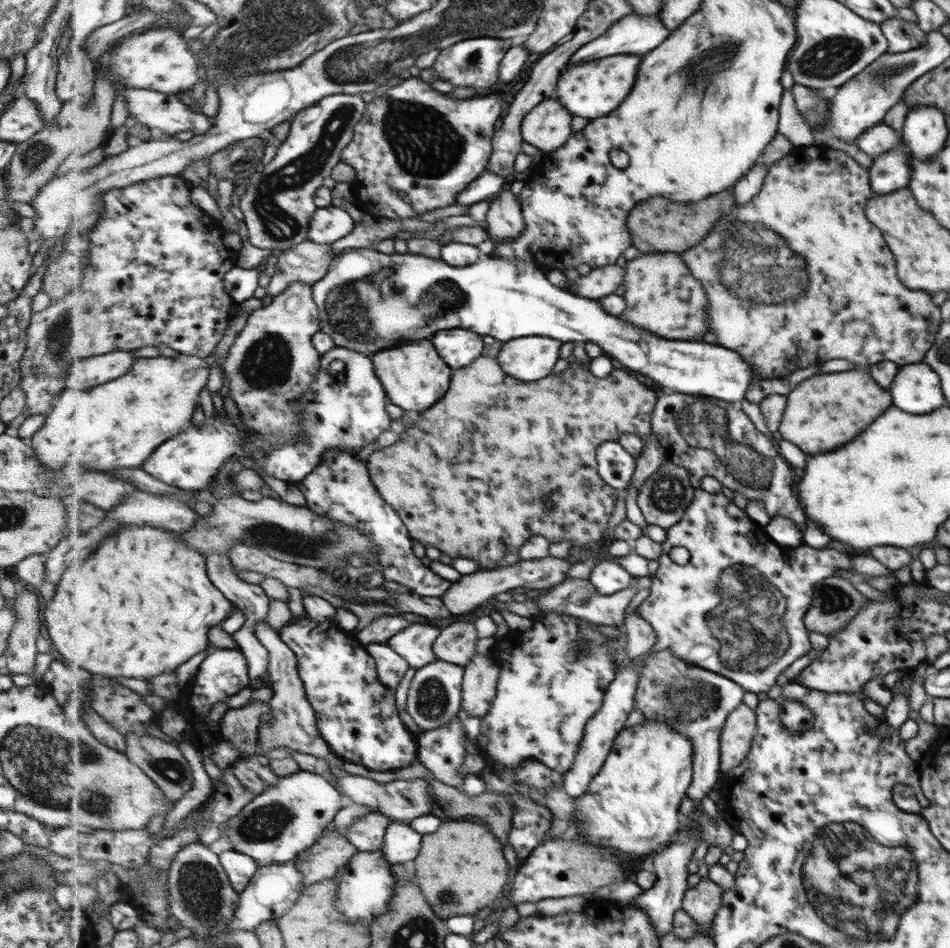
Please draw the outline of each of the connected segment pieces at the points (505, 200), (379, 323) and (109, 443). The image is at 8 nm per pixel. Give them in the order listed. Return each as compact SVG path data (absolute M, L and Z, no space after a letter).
M505 188L491 201L487 214L487 232L495 244L519 238L525 232L526 223L518 196Z
M351 248L339 256L333 259L329 272L323 280L319 280L313 287L314 299L318 303L318 307L321 312L321 327L322 331L333 337L335 345L337 347L344 347L353 351L359 350L359 352L381 352L385 348L391 348L391 346L403 346L407 340L423 340L425 338L434 337L440 330L449 330L452 328L466 328L467 330L475 331L477 334L484 336L491 335L497 341L501 341L503 344L514 340L515 338L522 337L534 337L535 335L543 335L555 340L562 341L564 344L567 342L575 343L594 343L604 349L605 355L608 355L610 359L619 362L624 369L638 375L644 381L659 385L664 389L664 392L681 392L689 395L702 395L707 397L715 397L717 400L721 399L725 402L731 402L738 404L739 400L745 399L745 390L749 386L749 382L758 381L761 378L754 374L754 367L751 367L749 363L745 361L735 350L727 349L725 346L720 346L717 343L708 344L703 341L689 342L681 340L667 340L667 338L661 338L658 334L645 330L644 328L632 325L630 322L624 321L621 317L609 314L602 305L602 302L598 299L590 299L587 297L581 297L579 294L575 294L569 287L561 288L551 284L547 280L547 273L539 267L535 266L533 262L527 262L526 260L511 260L510 258L498 258L497 256L483 256L479 262L469 266L451 266L450 263L445 262L442 258L436 259L423 255L412 254L410 252L406 254L383 254L383 252L377 252L375 249L367 248Z
M179 354L175 358L139 358L127 374L87 390L69 390L54 398L40 429L26 442L40 465L58 471L63 465L85 466L90 471L139 468L165 440L175 438L191 426L201 392L209 382L209 359Z

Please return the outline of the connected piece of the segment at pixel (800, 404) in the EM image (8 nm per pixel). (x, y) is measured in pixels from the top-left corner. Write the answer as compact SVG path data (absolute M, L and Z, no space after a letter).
M851 370L817 374L803 380L795 386L795 390L786 394L786 407L778 431L783 440L795 444L805 454L829 452L855 438L889 406L889 394L883 388L879 388L865 372Z

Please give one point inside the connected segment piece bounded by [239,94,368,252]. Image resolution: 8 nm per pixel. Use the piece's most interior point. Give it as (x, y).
(279, 203)

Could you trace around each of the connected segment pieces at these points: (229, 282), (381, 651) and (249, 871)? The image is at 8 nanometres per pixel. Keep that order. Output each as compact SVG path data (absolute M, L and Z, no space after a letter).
M271 264L259 265L258 267L247 270L236 266L227 273L224 283L226 290L234 298L237 304L249 300L255 296L255 290L259 288L259 278L261 273L268 273Z
M385 643L366 645L368 653L375 658L378 675L384 686L396 689L406 677L411 666L394 648Z
M233 848L223 851L219 855L234 889L241 894L249 886L251 879L259 869L259 865L252 856Z

